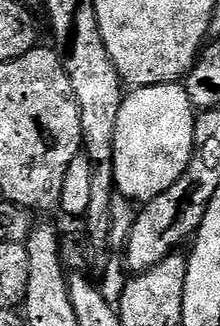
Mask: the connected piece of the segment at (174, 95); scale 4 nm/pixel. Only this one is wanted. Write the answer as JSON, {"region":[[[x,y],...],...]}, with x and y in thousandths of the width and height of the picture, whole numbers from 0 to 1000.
{"region":[[[832,252],[627,267],[568,288],[536,334],[509,497],[523,583],[559,607],[605,617],[695,610],[755,592],[755,580],[845,531],[873,491],[895,350]]]}

